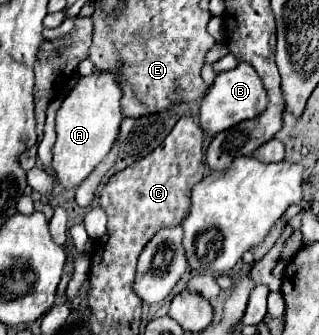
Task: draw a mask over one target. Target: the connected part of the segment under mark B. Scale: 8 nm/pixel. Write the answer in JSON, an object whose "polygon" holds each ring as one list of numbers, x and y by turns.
{"polygon":[[242,62,234,70,220,72,216,76,214,84,210,86,208,94,204,96,204,100,200,104,200,126,210,136,216,136,218,132,222,132,234,124,260,116,266,110,266,106,268,106,268,94,266,94,266,88,264,88,260,76,256,74,256,70,250,64]]}

